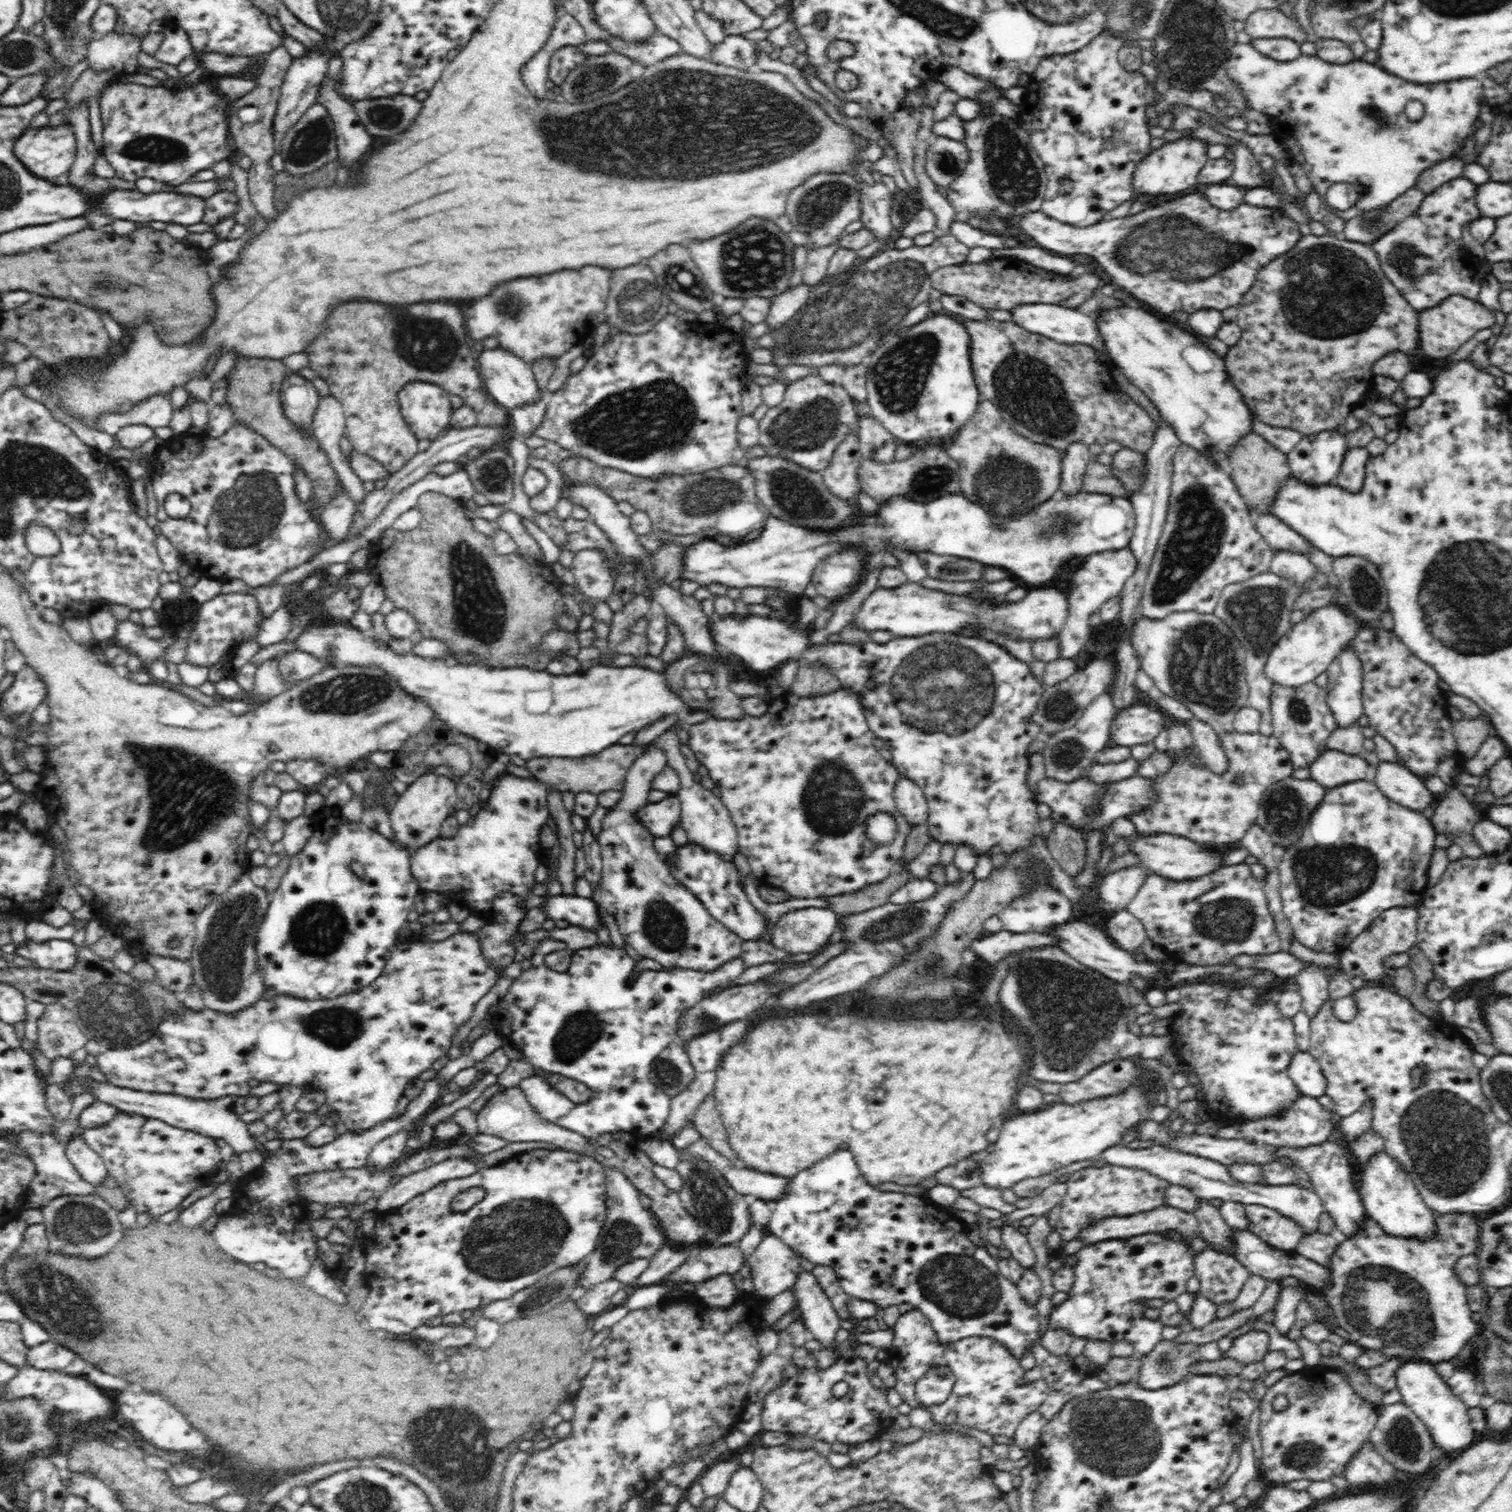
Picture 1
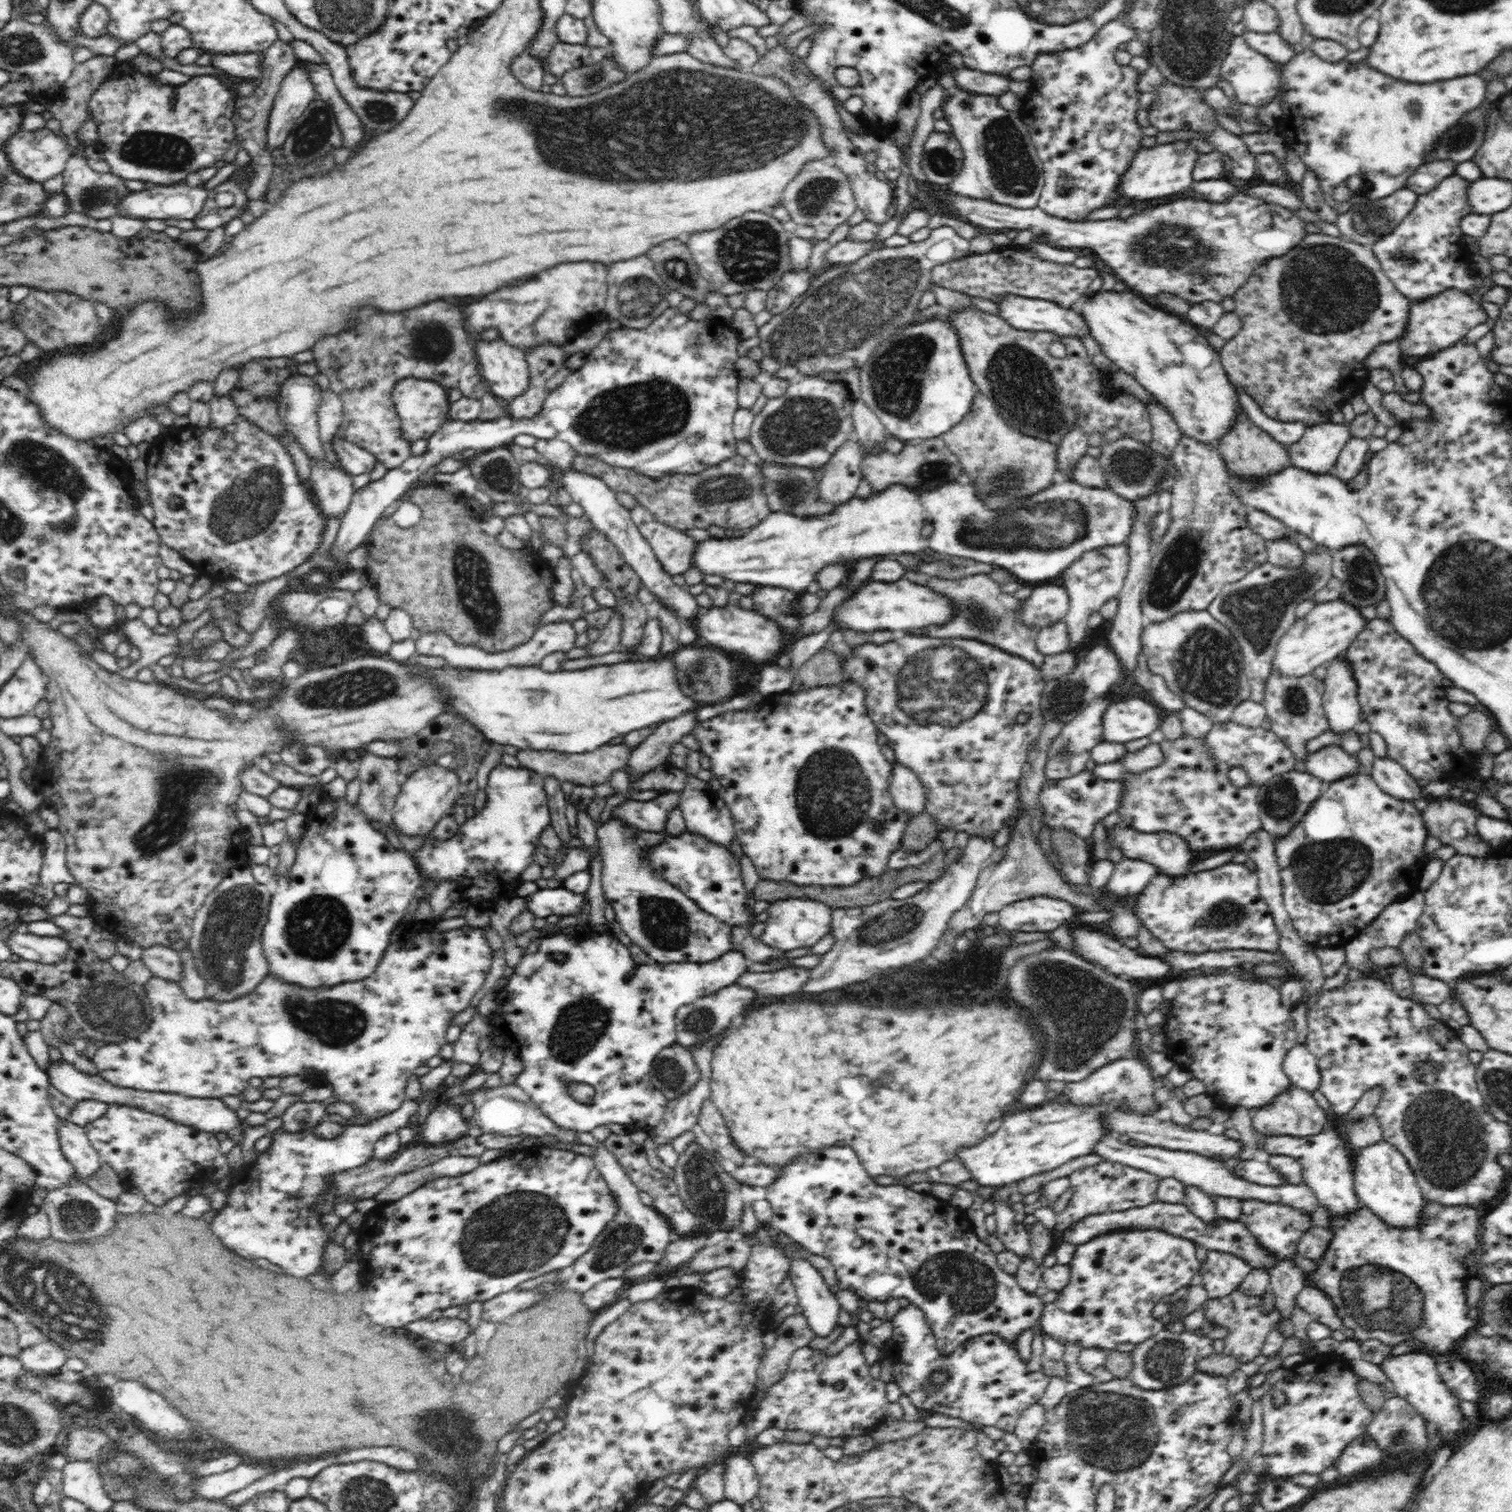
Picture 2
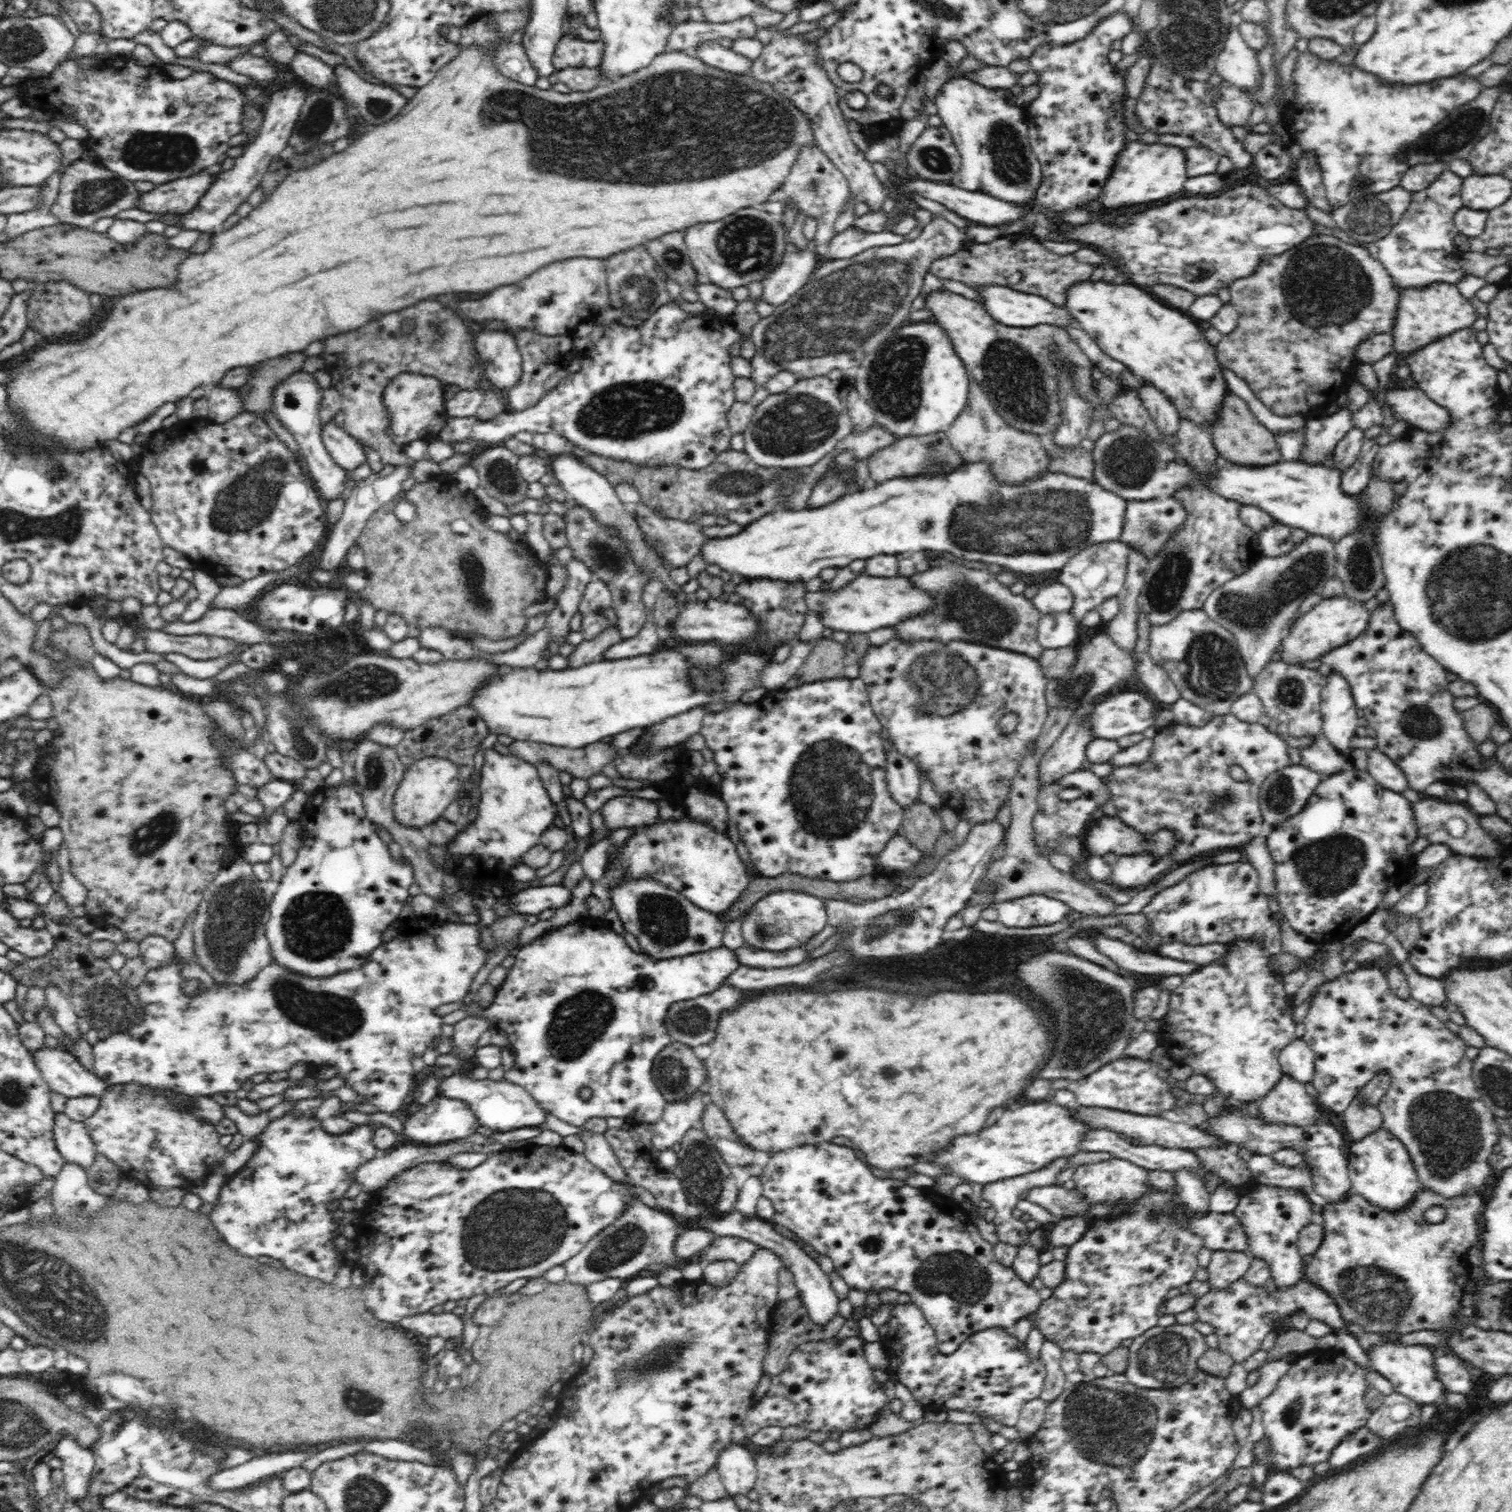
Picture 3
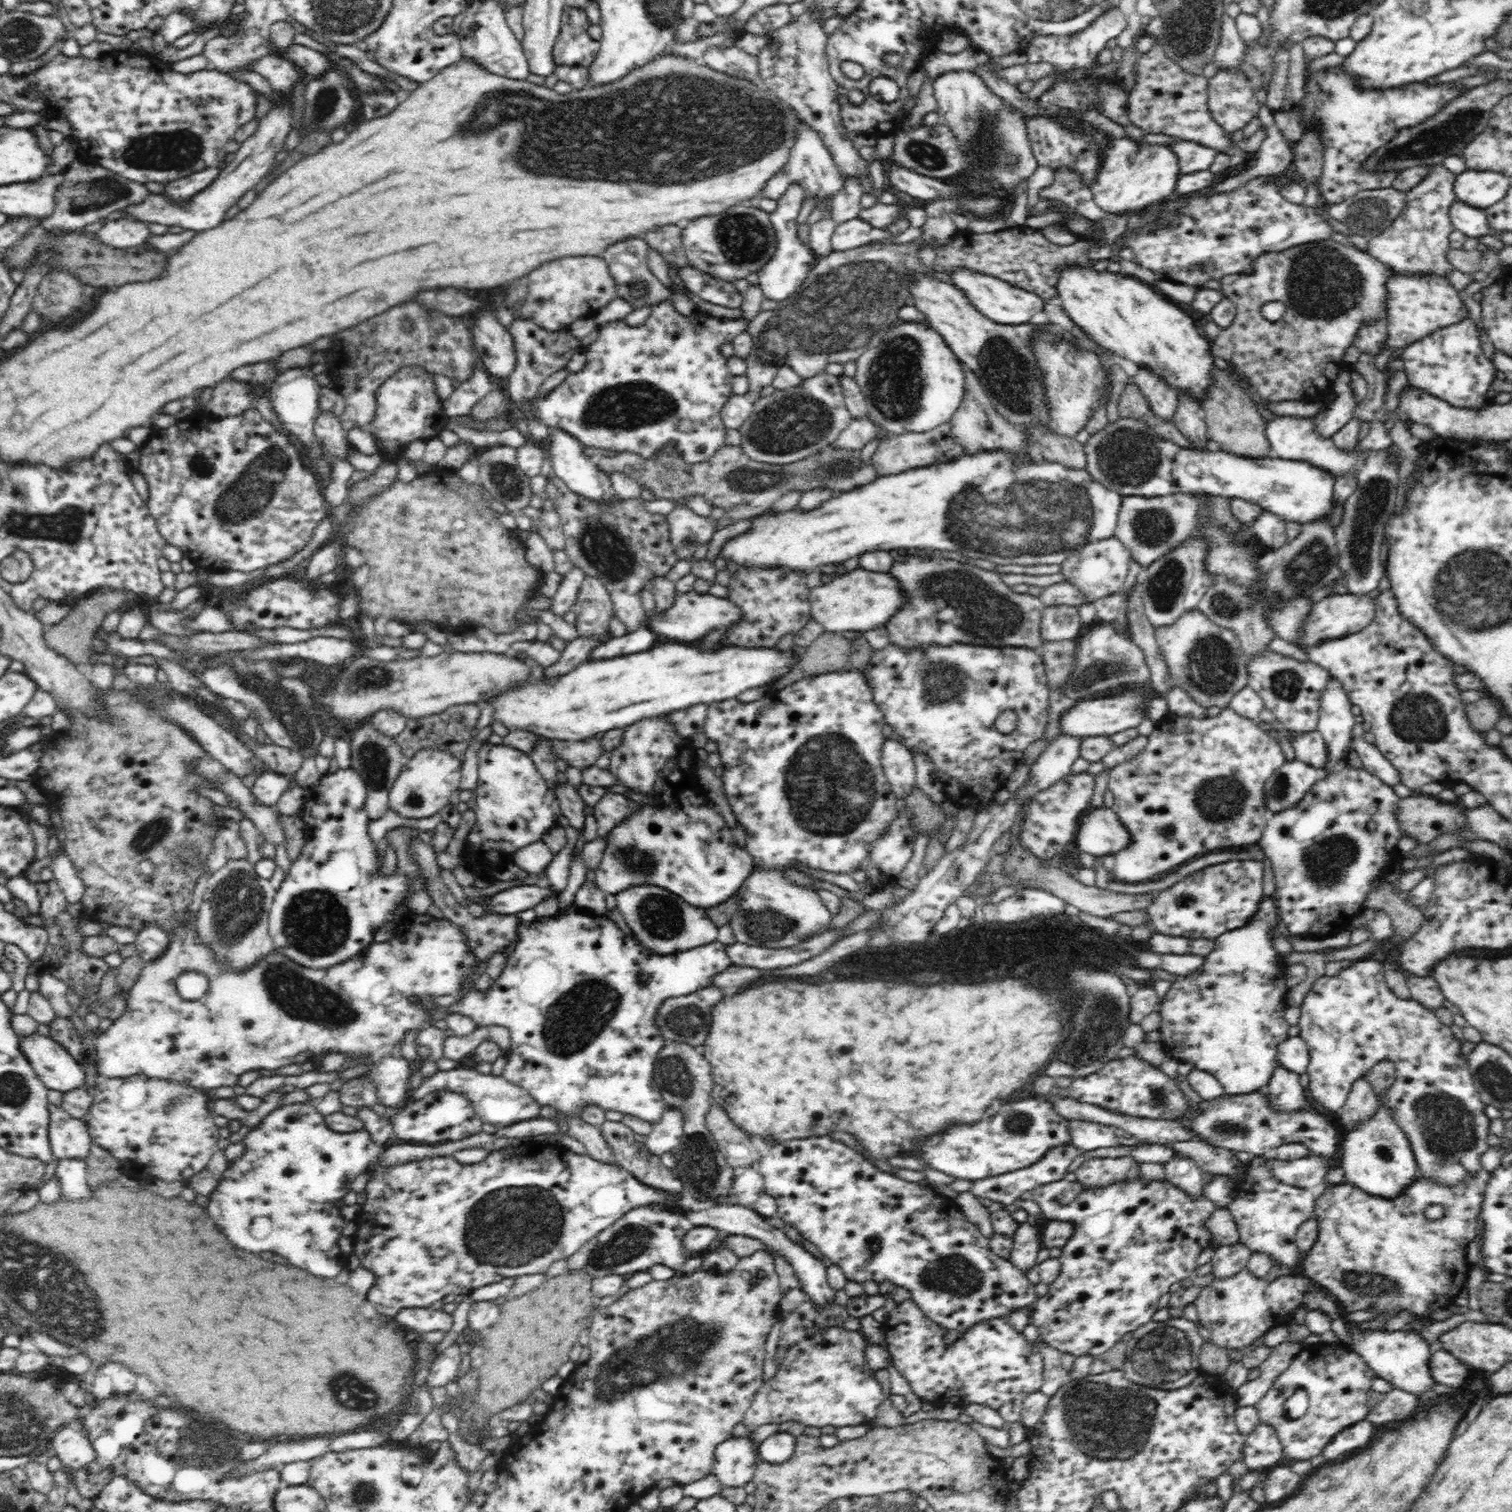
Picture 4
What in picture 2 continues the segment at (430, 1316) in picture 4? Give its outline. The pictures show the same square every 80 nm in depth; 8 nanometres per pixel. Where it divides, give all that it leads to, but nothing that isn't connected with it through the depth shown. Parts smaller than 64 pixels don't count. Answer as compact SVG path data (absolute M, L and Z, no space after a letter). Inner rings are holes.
M442 1317L437 1320L422 1318L422 1320L414 1320L414 1322L406 1324L406 1328L432 1342L442 1342L442 1344L450 1346L455 1342L466 1340L471 1331L470 1325L458 1317Z

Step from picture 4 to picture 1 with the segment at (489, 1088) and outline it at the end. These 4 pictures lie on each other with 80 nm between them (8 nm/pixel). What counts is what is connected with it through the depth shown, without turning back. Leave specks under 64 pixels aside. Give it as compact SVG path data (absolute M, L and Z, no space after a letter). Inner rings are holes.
M519 1086L506 1088L503 1093L496 1092L484 1104L484 1108L478 1112L477 1127L480 1134L496 1136L507 1142L548 1142L548 1144L553 1144L560 1150L567 1150L588 1157L592 1157L592 1154L598 1152L596 1147L582 1134L544 1120L533 1109Z

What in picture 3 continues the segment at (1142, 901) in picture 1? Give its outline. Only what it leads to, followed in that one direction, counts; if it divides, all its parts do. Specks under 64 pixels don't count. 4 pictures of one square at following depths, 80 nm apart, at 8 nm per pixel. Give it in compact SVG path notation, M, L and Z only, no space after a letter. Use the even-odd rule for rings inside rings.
M1249 862L1210 864L1158 892L1141 913L1164 943L1226 946L1236 938L1252 939L1260 941L1270 956L1280 954L1282 934L1270 911L1268 898L1262 895L1259 878L1258 871Z

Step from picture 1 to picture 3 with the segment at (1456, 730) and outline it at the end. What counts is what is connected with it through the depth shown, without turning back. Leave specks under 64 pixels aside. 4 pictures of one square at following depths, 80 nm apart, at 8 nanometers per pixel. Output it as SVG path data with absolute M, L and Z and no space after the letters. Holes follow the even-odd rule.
M1481 701L1475 707L1462 712L1463 727L1475 744L1489 738L1493 726L1500 722L1499 712L1489 703Z

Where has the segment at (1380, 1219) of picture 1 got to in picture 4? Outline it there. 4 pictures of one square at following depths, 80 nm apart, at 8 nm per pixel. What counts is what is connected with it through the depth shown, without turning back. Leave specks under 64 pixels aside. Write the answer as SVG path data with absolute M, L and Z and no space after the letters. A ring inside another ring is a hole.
M1388 1089L1378 1095L1378 1110L1370 1120L1346 1128L1345 1135L1339 1143L1340 1165L1344 1169L1344 1178L1347 1182L1366 1194L1380 1198L1396 1198L1414 1180L1418 1180L1421 1174L1410 1141L1391 1116L1390 1108L1385 1107L1386 1099L1389 1099Z

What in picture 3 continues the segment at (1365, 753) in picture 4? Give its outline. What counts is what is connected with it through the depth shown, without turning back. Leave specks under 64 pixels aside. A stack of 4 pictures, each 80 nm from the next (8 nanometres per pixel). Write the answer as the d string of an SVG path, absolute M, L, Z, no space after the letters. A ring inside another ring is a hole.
M1376 747L1368 751L1368 768L1367 771L1372 775L1372 778L1382 786L1392 792L1404 792L1410 789L1406 773L1396 765L1396 763L1383 752L1380 752Z

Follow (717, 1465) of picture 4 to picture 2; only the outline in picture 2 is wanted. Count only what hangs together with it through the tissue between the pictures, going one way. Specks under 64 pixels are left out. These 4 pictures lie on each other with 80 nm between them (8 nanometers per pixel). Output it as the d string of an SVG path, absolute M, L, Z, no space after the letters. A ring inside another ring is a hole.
M728 1452L724 1464L724 1497L742 1507L759 1494L758 1475L745 1453Z

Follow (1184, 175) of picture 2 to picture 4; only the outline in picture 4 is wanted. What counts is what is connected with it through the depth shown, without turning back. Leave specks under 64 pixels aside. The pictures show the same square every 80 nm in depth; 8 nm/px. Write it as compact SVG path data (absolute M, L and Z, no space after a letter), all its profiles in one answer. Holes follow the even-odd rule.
M1112 138L1100 154L1100 172L1090 186L1094 201L1108 214L1126 216L1162 204L1176 195L1180 176L1176 153L1166 145L1152 145L1128 138Z

